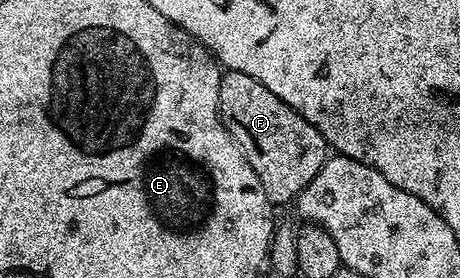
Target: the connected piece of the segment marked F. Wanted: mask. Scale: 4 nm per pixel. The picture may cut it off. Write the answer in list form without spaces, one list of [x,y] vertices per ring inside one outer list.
[[[227,70],[218,87],[220,117],[233,139],[242,147],[250,167],[258,174],[273,206],[295,202],[318,175],[330,156],[328,140],[305,117],[298,115],[270,87],[242,71]]]

